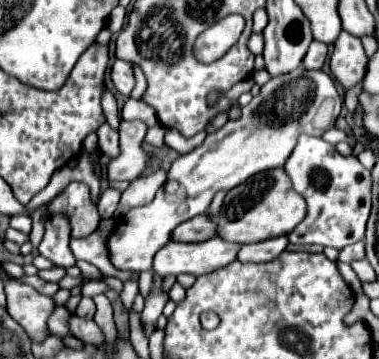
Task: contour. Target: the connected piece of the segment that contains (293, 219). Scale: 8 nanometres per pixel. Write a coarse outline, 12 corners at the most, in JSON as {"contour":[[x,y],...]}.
{"contour":[[283,168],[229,190],[217,234],[237,244],[289,234],[305,216]]}

